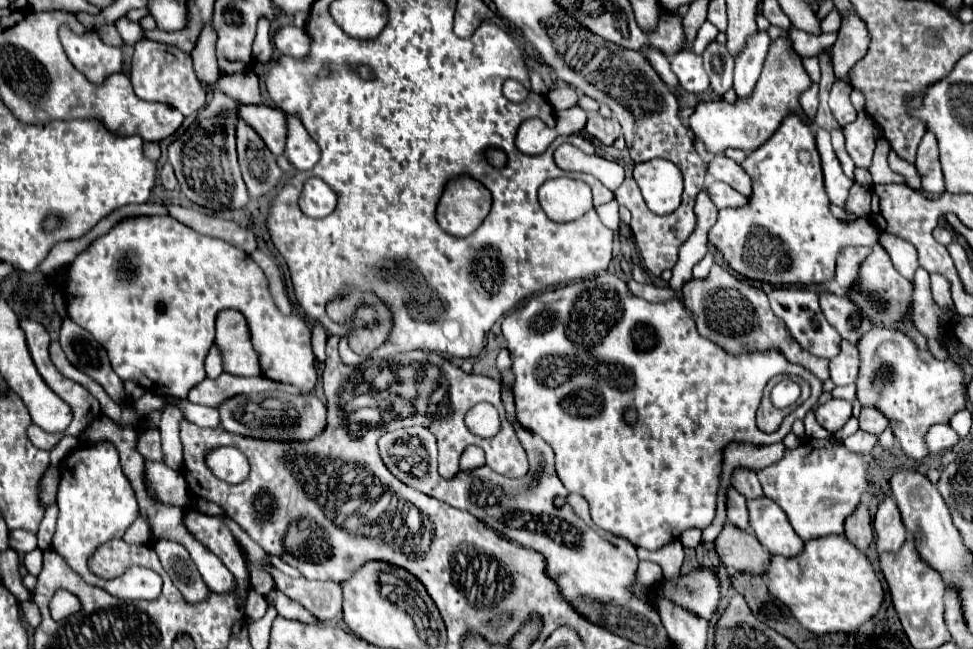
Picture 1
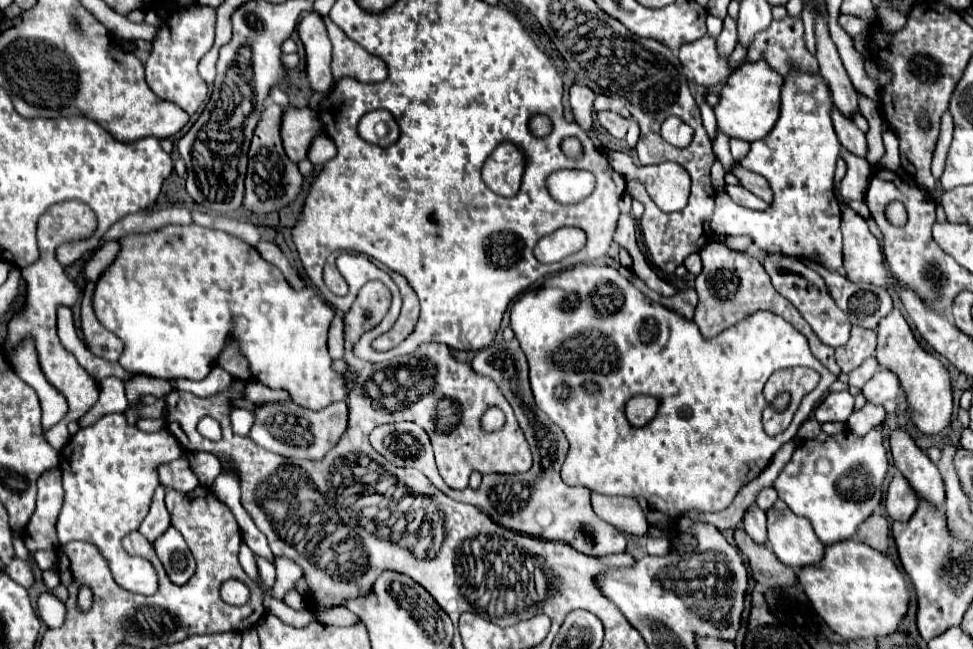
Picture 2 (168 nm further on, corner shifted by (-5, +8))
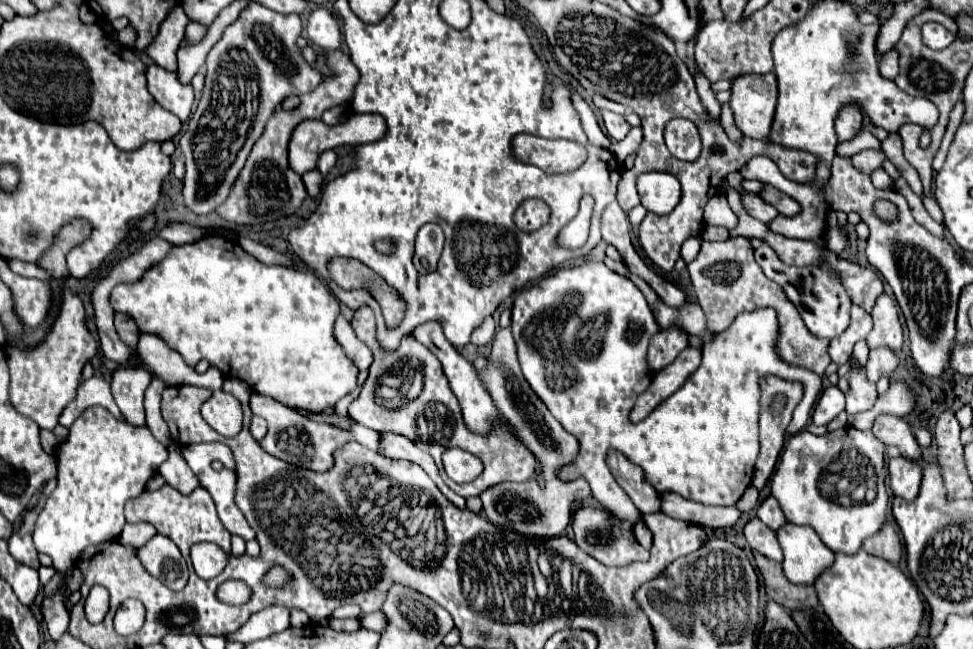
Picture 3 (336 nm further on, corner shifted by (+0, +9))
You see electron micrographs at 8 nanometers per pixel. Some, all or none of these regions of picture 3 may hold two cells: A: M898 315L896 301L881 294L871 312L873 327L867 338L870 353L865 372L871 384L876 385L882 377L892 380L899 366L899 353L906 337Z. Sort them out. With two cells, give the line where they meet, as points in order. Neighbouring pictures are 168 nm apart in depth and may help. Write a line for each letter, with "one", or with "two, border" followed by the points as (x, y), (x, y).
A: two, border (870, 349), (885, 346), (898, 355)

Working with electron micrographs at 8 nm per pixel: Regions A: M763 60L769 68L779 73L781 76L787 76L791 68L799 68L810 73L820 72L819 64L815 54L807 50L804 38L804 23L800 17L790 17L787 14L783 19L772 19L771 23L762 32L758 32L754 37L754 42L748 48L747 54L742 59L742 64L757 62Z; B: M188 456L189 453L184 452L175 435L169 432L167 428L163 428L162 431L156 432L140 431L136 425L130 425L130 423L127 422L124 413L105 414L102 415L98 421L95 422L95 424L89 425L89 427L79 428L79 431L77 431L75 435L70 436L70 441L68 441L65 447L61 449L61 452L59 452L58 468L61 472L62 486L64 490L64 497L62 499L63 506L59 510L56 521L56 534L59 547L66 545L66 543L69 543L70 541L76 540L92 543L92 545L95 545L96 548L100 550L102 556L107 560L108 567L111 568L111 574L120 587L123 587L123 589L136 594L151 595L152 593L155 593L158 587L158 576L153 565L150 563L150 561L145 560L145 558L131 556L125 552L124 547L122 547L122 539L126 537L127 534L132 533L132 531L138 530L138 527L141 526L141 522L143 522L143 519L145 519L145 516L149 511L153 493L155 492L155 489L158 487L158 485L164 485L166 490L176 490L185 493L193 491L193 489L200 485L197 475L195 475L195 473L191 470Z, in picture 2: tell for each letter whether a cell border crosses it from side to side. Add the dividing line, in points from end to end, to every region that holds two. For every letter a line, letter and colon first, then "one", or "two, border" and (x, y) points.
A: one
B: two, border (184, 452), (177, 458), (163, 463), (157, 469), (160, 484)

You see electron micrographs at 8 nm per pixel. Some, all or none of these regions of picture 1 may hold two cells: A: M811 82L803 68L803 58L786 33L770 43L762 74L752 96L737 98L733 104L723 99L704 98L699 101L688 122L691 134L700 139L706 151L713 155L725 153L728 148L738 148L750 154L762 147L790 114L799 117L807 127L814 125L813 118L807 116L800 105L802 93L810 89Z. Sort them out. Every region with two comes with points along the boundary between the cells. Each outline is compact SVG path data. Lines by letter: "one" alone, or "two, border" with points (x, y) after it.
A: one

